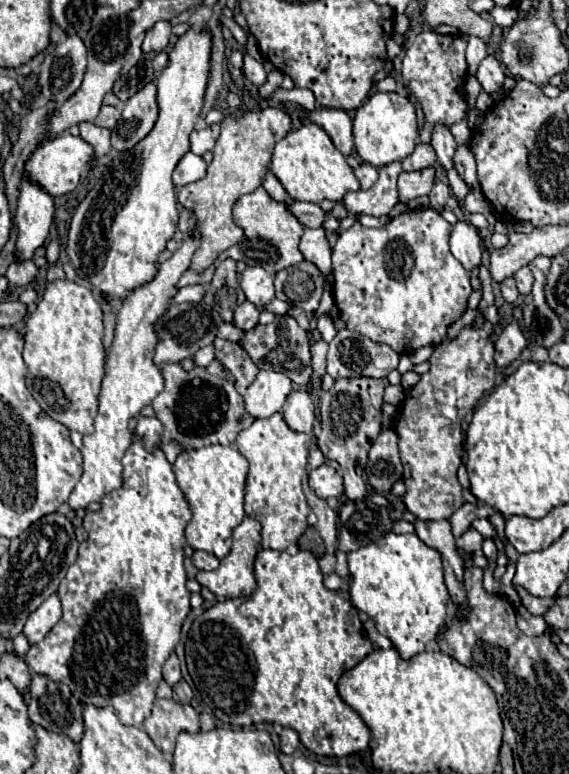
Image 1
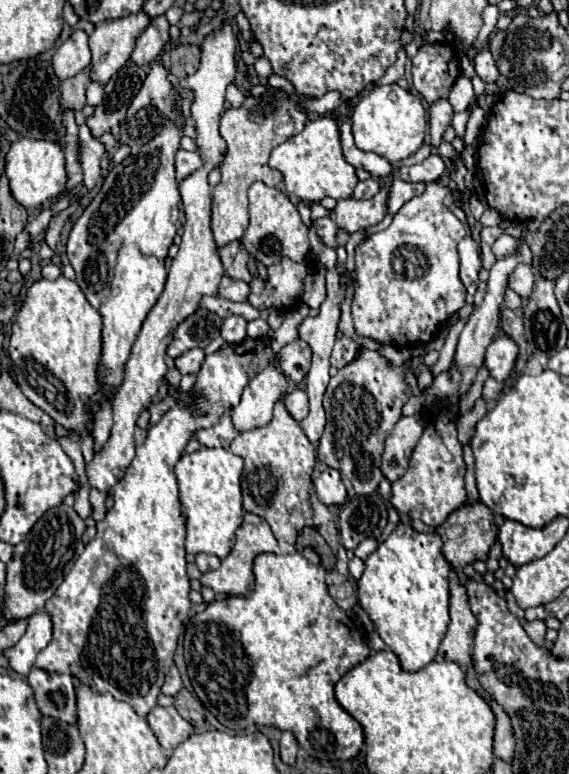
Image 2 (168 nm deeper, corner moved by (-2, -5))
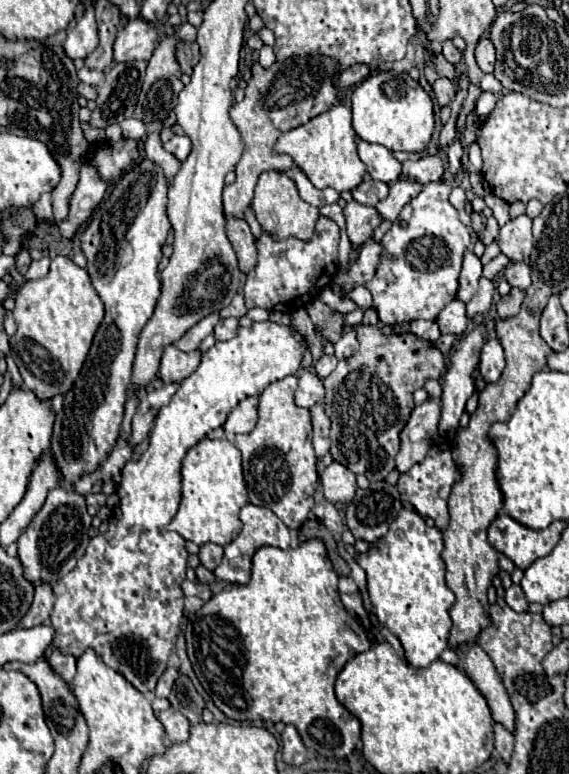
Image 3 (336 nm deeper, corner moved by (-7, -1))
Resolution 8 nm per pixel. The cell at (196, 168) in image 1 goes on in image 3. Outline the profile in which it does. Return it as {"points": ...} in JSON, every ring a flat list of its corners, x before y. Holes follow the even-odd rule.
{"points":[[173,136,171,140,167,140,167,142,163,144,163,148,165,148,167,152,175,154,175,158,183,162,183,160,189,156,189,152,191,152,191,140,189,140,187,136]]}

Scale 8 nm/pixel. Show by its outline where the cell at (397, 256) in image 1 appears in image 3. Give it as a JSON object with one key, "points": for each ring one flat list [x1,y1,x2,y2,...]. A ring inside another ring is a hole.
{"points":[[431,182,423,186,417,198,413,198,393,228,383,236,381,264,365,286,373,296,373,306,379,312,381,322,411,322,411,320,435,320,437,314,457,296,459,272,463,252,471,244,469,228,459,220,457,210,449,202,451,184]]}

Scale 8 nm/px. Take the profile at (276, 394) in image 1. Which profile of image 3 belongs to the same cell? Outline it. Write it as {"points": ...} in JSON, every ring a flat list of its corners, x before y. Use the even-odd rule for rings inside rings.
{"points":[[255,396,241,400,227,416,223,430,231,434,249,434,257,424,257,404,259,400]]}

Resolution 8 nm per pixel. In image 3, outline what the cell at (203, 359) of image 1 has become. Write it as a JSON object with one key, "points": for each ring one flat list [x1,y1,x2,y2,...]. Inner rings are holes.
{"points":[[173,344,163,350,161,364,159,364,159,378,169,384,169,382,181,382,187,378,201,362,201,352,181,352]]}

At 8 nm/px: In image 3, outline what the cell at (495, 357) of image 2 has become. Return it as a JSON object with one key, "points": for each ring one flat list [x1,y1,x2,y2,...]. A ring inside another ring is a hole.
{"points":[[489,338,489,340,483,344,483,350,481,350,479,376,483,378,485,384,491,384,491,382,499,380,503,368,505,368,503,346,499,344,497,338]]}

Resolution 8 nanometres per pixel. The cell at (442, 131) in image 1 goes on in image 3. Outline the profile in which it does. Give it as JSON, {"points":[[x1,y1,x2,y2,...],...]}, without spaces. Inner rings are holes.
{"points":[[439,78,439,80,435,80,435,84,433,84,433,92,435,92,435,96,437,96,439,106,445,106,445,104,451,104,451,100,455,98,457,86,455,86,455,82,449,80,449,78]]}

